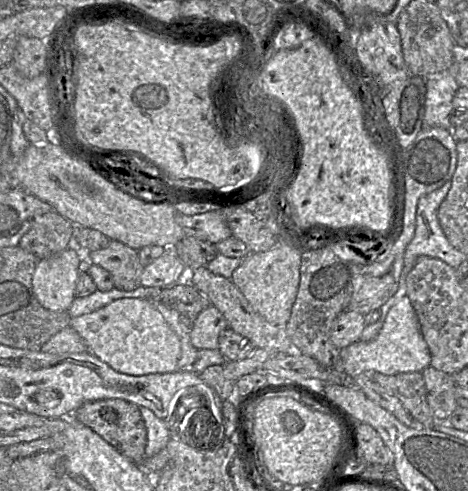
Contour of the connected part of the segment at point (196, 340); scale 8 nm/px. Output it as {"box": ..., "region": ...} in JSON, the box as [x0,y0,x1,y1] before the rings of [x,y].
{"box":[190,305,228,349],"region":[[[213,305],[201,311],[190,330],[192,345],[200,349],[217,349],[220,333],[228,327],[222,313]]]}

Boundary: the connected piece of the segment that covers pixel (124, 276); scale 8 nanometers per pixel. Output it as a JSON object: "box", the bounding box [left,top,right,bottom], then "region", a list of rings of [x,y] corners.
{"box":[88,240,144,291],"region":[[[110,240],[104,248],[90,251],[88,263],[107,270],[113,279],[114,287],[132,291],[140,286],[144,267],[138,258],[138,251],[115,240]]]}

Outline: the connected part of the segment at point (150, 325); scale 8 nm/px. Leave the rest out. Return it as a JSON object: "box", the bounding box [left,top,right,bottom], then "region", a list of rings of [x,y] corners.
{"box":[69,299,180,376],"region":[[[148,299],[113,301],[94,312],[71,318],[69,326],[79,334],[89,352],[118,372],[140,376],[179,371],[180,338]]]}

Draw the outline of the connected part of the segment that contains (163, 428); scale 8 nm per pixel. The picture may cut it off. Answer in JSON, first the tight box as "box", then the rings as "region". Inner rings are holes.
{"box":[138,406,179,457],"region":[[[138,406],[147,429],[145,457],[152,457],[165,448],[172,438],[172,429],[178,429],[179,411],[171,419],[158,418],[150,409]]]}

